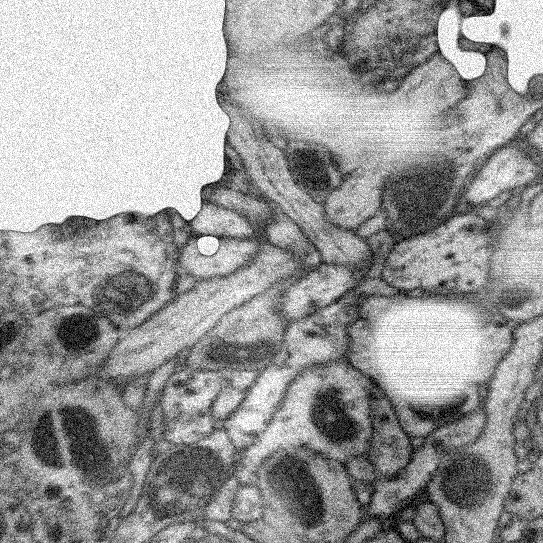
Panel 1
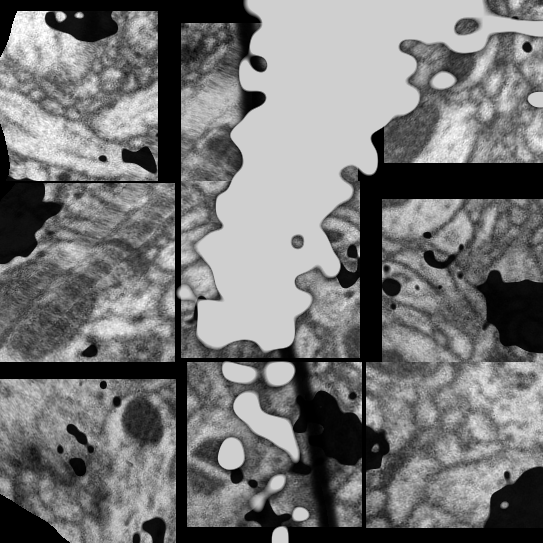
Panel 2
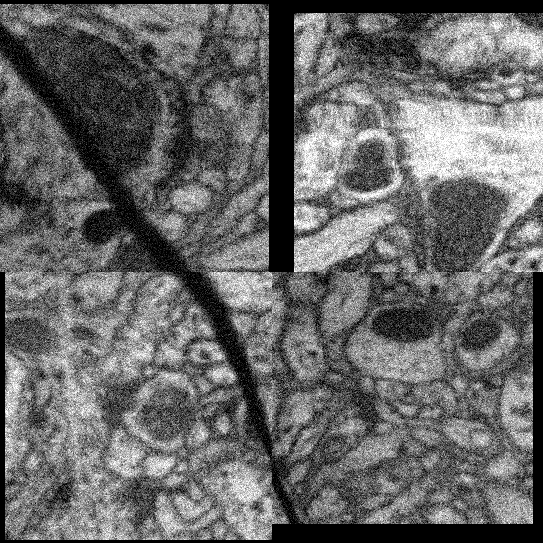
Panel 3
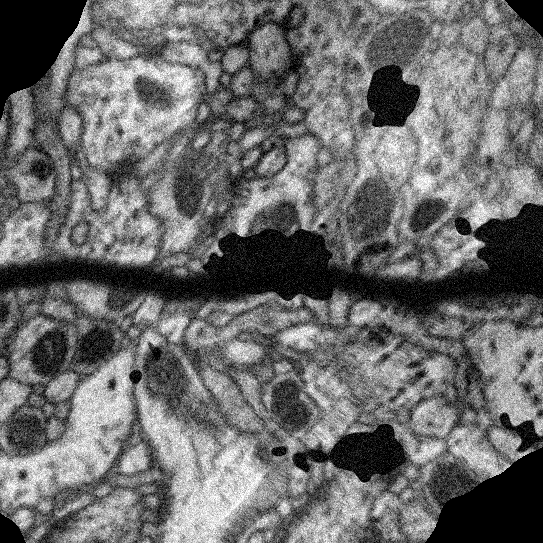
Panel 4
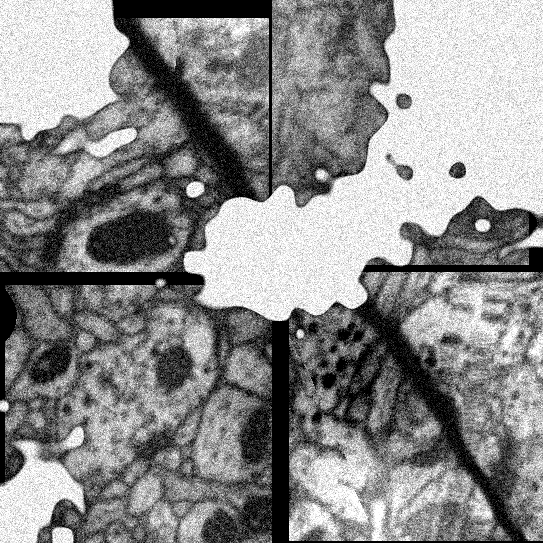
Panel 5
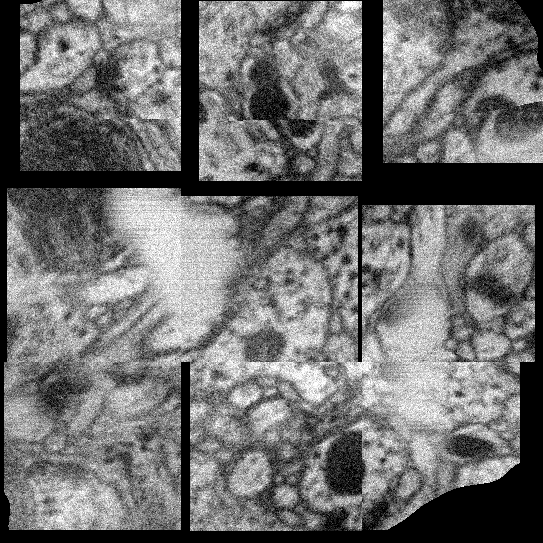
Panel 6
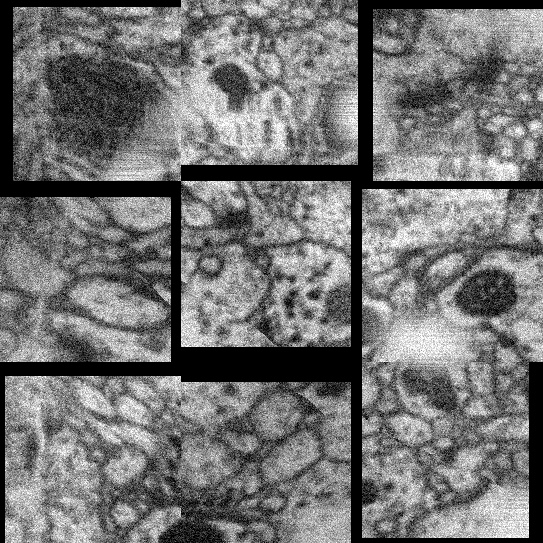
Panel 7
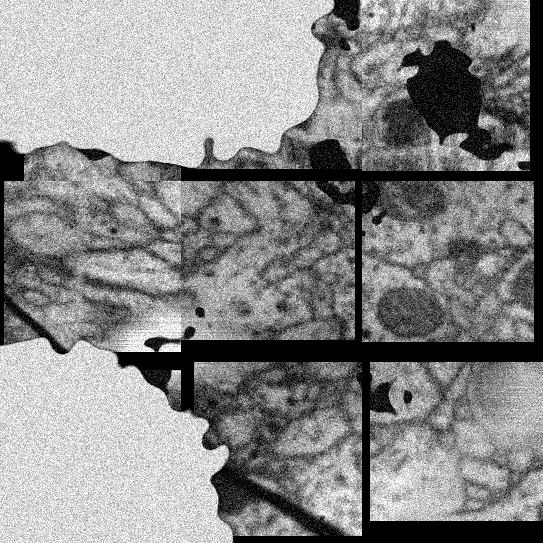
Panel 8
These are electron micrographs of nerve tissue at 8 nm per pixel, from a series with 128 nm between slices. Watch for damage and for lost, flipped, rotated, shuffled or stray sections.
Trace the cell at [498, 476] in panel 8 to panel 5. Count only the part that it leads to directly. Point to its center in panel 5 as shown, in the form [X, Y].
[99, 517]

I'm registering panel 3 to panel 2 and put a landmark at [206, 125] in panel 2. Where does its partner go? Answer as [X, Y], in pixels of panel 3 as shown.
[383, 129]

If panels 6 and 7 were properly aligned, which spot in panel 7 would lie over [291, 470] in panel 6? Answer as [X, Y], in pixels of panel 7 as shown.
[146, 505]

